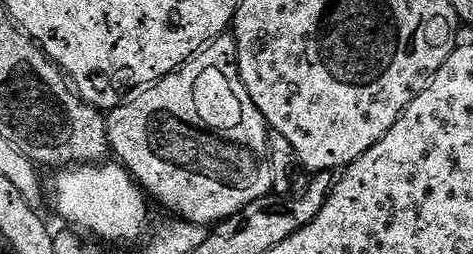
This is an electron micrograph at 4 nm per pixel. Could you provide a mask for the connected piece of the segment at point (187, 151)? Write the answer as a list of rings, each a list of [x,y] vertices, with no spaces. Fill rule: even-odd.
[[[234,33],[220,34],[185,65],[160,82],[140,89],[132,98],[132,102],[120,101],[106,115],[110,153],[119,157],[116,159],[154,201],[156,198],[165,209],[180,214],[182,221],[211,228],[241,212],[253,200],[272,193],[269,127],[239,75]]]

